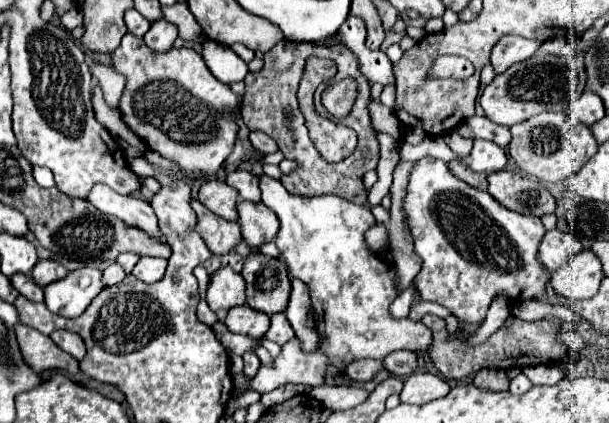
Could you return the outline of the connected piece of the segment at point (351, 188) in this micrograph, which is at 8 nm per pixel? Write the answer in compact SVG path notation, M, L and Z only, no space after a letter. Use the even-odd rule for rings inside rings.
M279 41L277 47L265 53L263 57L263 69L257 73L247 73L245 77L245 97L241 105L241 117L245 115L245 125L251 131L263 131L273 137L273 141L279 145L279 151L285 155L285 159L295 159L297 169L291 171L289 175L281 177L281 183L285 189L293 195L339 195L345 197L351 203L365 205L367 203L367 191L363 187L363 175L371 169L375 169L379 161L379 141L377 135L373 135L371 121L369 121L369 109L365 105L369 103L369 81L365 81L357 69L357 57L345 49L345 45L335 45L335 47L313 47L311 43L293 43L293 41ZM309 55L315 57L327 57L337 63L337 75L341 77L353 77L357 79L359 85L359 95L355 101L355 107L349 117L345 119L335 119L335 123L347 125L357 133L357 147L351 157L339 161L339 163L329 163L325 161L319 151L313 147L307 127L305 127L305 117L299 109L297 101L297 89L299 81L303 77L305 61Z

